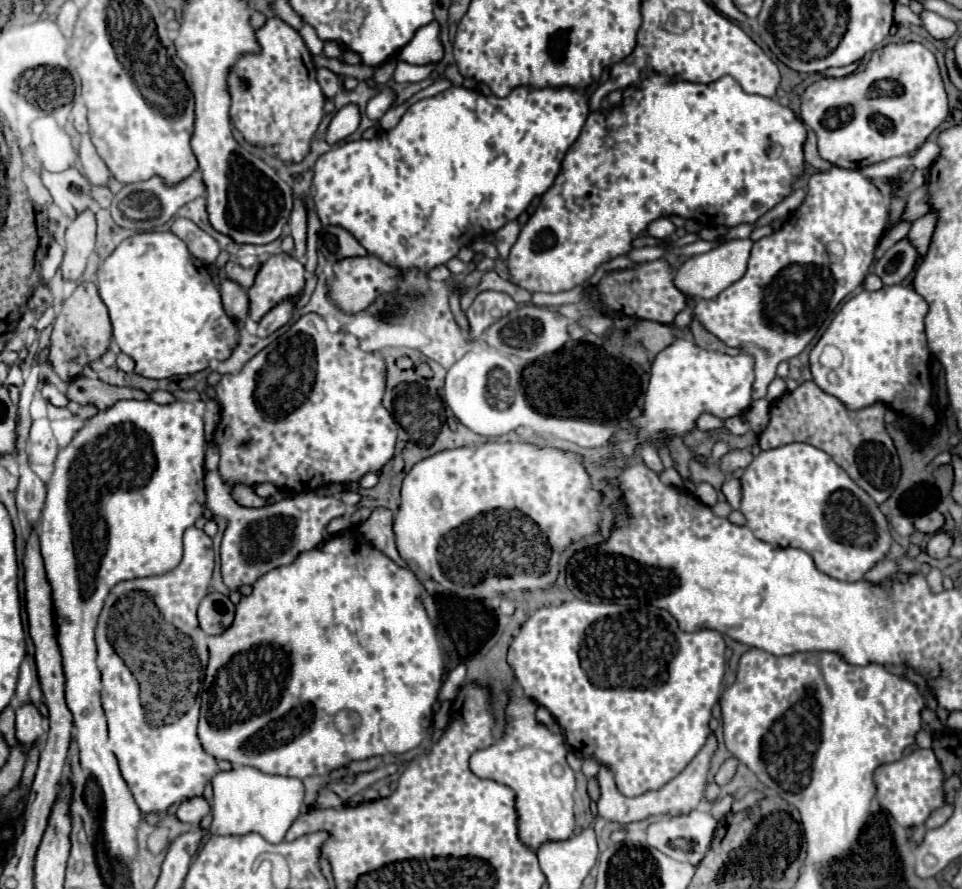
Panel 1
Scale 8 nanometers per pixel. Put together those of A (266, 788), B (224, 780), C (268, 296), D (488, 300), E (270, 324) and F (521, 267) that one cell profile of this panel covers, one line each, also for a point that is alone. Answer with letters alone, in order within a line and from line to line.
A B
C
D
E
F

